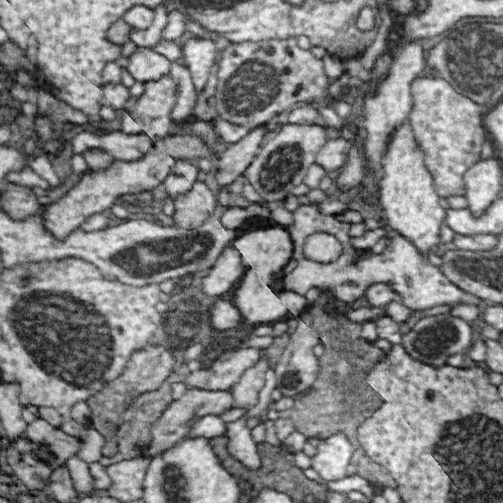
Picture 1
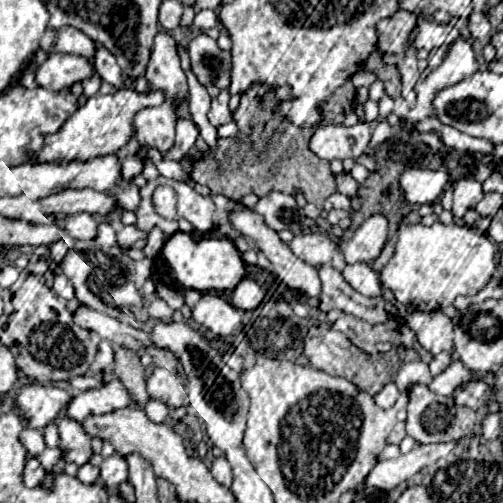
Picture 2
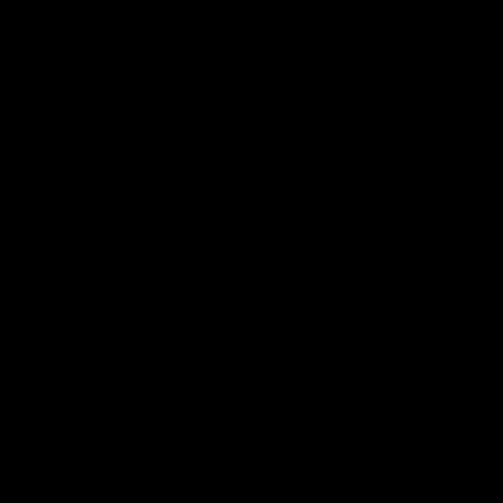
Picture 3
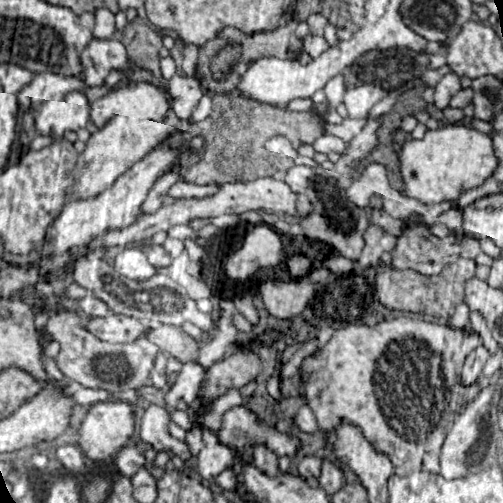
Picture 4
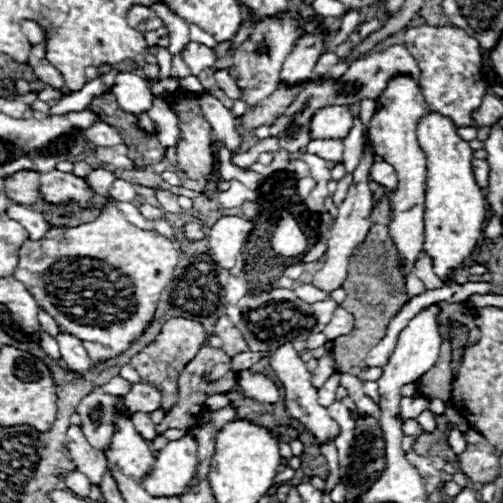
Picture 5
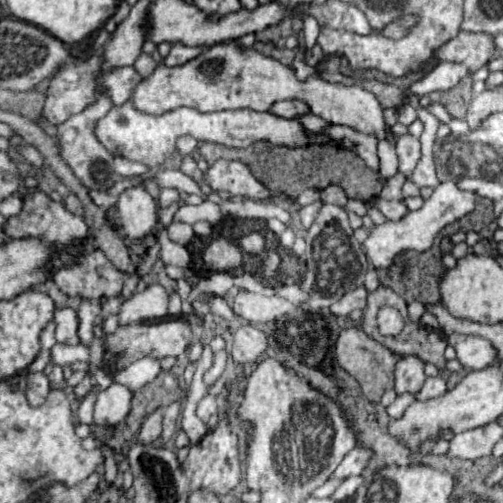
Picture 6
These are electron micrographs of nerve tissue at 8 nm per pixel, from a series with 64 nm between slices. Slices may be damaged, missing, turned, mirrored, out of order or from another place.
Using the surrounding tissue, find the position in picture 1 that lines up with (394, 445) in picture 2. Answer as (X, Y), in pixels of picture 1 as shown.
(35, 403)

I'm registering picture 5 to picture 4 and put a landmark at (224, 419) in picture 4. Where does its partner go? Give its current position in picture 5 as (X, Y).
(160, 119)

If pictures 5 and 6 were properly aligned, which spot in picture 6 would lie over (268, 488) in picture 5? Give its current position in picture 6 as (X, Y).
(501, 261)

